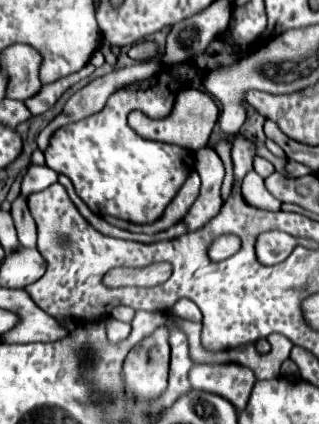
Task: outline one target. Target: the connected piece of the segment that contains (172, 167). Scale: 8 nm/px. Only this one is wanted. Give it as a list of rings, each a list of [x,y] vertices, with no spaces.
[[[156,74],[150,80],[134,82],[124,90],[114,92],[102,112],[56,130],[44,152],[46,166],[66,174],[72,180],[76,194],[94,214],[110,214],[130,222],[156,220],[194,168],[194,154],[170,144],[140,138],[128,126],[126,118],[130,110],[142,110],[152,118],[166,116],[178,90],[186,86],[200,88],[202,84],[200,80],[196,80],[196,84],[180,84],[178,80],[168,78],[168,74]]]

